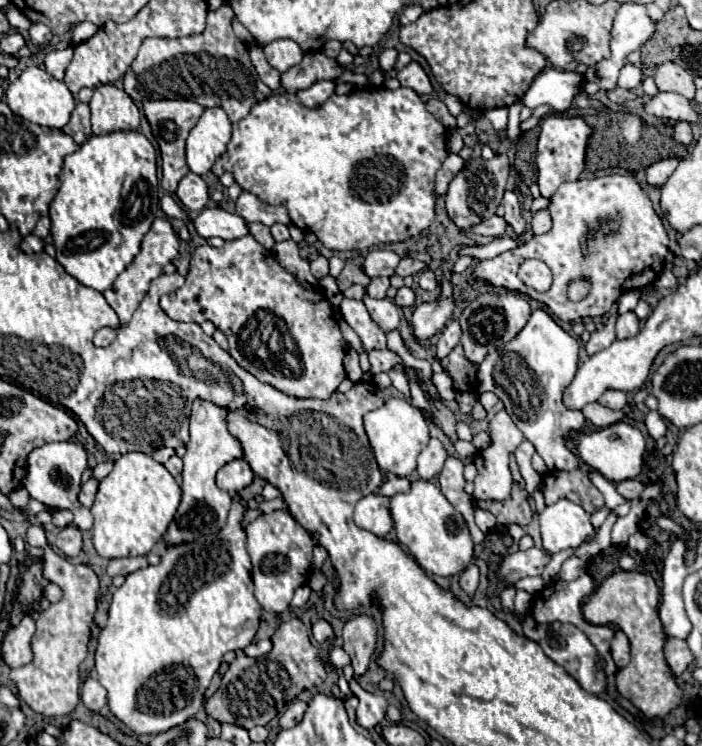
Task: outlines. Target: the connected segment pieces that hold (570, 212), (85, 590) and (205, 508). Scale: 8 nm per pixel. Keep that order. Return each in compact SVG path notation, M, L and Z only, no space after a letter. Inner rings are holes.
M611 174L593 180L575 180L559 186L549 204L553 226L543 236L533 236L527 244L503 252L491 260L481 260L469 276L469 284L483 280L485 284L527 294L543 302L559 320L575 322L577 318L593 318L609 312L611 304L627 290L653 284L663 270L669 238L661 218L651 206L649 196L629 174ZM529 258L543 260L553 272L553 286L547 294L527 288L517 276L519 264ZM573 278L589 278L591 292L581 302L567 298L567 284Z
M32 524L27 530L27 542L43 548L43 574L47 580L55 582L63 590L63 598L51 604L47 610L39 612L35 624L37 630L31 640L33 660L21 668L11 670L9 678L17 688L17 696L37 714L43 716L67 716L79 702L79 664L87 656L89 628L93 624L93 614L97 608L99 580L95 572L85 564L71 564L57 556L47 544L44 529Z
M195 400L193 408L191 408L191 440L187 444L187 452L183 456L183 500L179 504L179 510L173 518L173 522L169 524L167 532L163 536L167 536L165 544L167 546L179 546L179 544L187 544L187 542L195 542L199 536L207 536L213 532L223 530L223 526L227 524L227 514L229 514L229 506L231 506L231 496L227 492L223 492L221 488L215 488L215 474L221 466L225 466L227 462L241 458L243 450L237 438L233 438L225 426L225 416L227 410L205 402L205 400Z

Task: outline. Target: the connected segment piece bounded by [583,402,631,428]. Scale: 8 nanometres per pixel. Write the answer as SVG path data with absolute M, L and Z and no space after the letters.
M591 402L591 404L587 404L587 406L583 408L583 414L585 414L585 418L591 420L595 426L603 428L603 426L611 426L611 424L623 420L623 416L625 416L629 410L631 410L629 404L625 404L621 410L611 410L611 408L607 408L607 406L599 404L599 402Z

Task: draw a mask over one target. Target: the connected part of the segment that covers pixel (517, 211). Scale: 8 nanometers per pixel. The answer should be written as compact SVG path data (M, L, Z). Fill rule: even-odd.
M507 190L503 196L503 206L505 206L505 220L509 226L515 228L515 232L521 236L523 230L525 230L525 222L521 218L521 204L519 204L519 198L513 190Z

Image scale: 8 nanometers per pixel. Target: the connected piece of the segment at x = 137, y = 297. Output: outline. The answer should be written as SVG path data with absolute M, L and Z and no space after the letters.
M155 218L155 222L151 224L151 230L143 236L141 252L121 272L121 276L117 276L113 286L103 292L109 306L117 312L117 316L121 320L121 326L125 326L131 320L131 314L137 310L137 306L141 304L141 300L149 292L149 282L153 282L163 272L163 266L167 262L175 260L177 256L179 256L179 236L177 236L177 232L173 230L173 226L171 226L171 222L167 218Z

